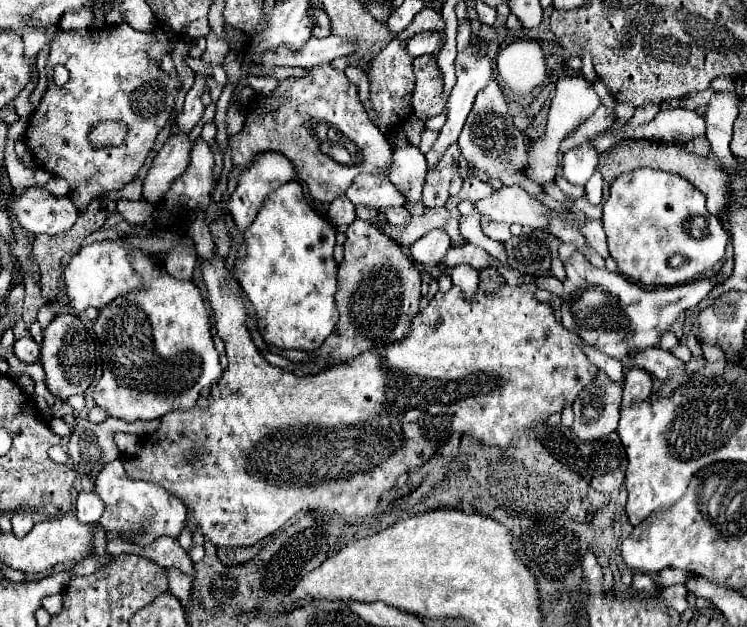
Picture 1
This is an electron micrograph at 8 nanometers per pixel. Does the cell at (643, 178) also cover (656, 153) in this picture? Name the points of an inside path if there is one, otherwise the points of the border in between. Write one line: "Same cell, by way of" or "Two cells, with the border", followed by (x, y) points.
Two cells, with the border (609, 187), (615, 183), (615, 180), (620, 175), (647, 167), (664, 170), (671, 174), (678, 174), (699, 190)

